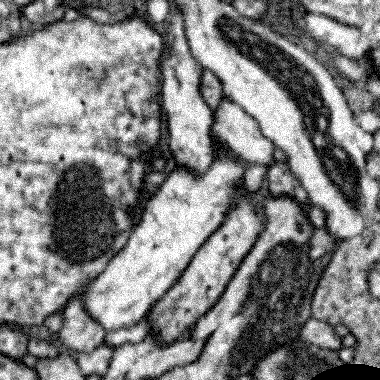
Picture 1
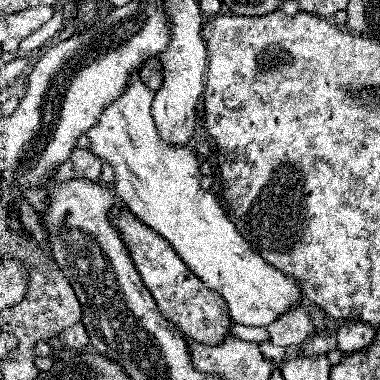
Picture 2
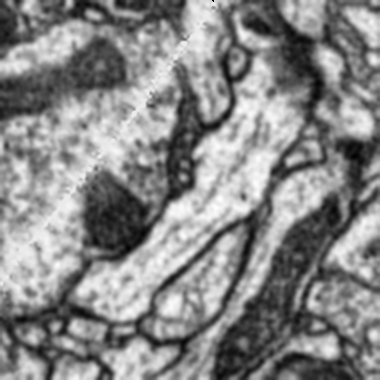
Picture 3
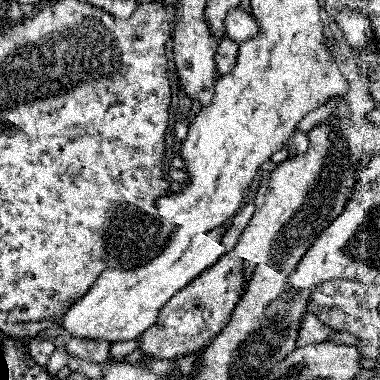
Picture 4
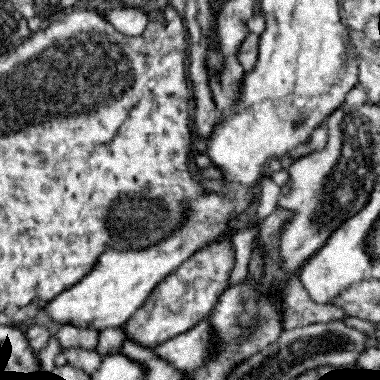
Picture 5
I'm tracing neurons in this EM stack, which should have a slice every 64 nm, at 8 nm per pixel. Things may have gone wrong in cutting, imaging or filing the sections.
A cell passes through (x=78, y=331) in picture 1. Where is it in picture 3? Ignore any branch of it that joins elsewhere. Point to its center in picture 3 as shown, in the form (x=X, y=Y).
(x=86, y=330)

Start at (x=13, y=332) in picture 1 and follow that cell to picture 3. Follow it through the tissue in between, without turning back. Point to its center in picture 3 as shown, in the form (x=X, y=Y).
(x=31, y=333)

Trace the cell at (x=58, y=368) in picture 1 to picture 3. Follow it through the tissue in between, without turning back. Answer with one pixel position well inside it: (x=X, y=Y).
(x=72, y=379)

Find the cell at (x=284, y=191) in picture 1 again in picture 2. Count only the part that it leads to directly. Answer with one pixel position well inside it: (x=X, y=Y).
(x=83, y=164)

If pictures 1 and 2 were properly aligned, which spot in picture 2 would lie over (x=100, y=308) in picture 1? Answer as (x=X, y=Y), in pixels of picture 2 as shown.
(x=266, y=299)

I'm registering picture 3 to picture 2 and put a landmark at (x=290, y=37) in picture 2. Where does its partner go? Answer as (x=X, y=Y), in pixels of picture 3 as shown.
(x=85, y=43)

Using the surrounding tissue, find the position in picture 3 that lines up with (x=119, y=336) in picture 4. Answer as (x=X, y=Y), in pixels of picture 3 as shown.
(x=111, y=322)

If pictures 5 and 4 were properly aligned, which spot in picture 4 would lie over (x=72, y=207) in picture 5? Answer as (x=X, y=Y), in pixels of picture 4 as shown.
(x=89, y=205)

